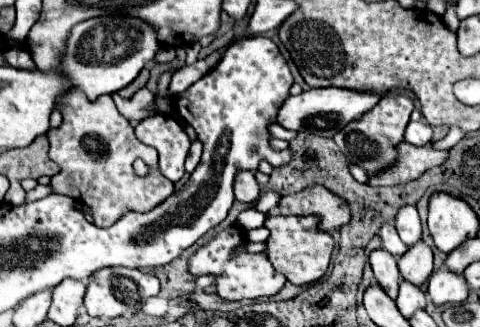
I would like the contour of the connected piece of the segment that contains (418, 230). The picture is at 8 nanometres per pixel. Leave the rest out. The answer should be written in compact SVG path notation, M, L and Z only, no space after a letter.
M402 206L396 214L396 222L394 222L400 238L408 244L414 246L416 242L422 240L422 224L420 224L420 216L418 210L414 206Z

